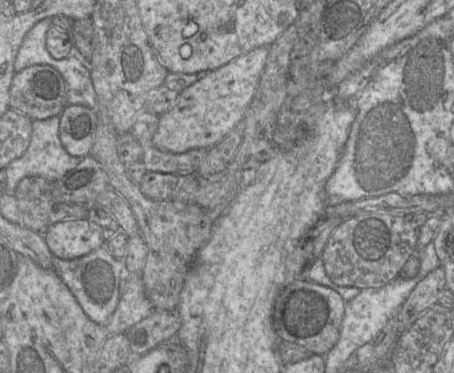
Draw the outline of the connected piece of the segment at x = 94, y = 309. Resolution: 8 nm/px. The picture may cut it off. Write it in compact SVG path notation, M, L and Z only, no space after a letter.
M106 243L91 253L74 260L52 256L53 269L68 286L86 315L99 325L107 324L120 300L119 285L124 269L124 260L116 259L107 250Z

